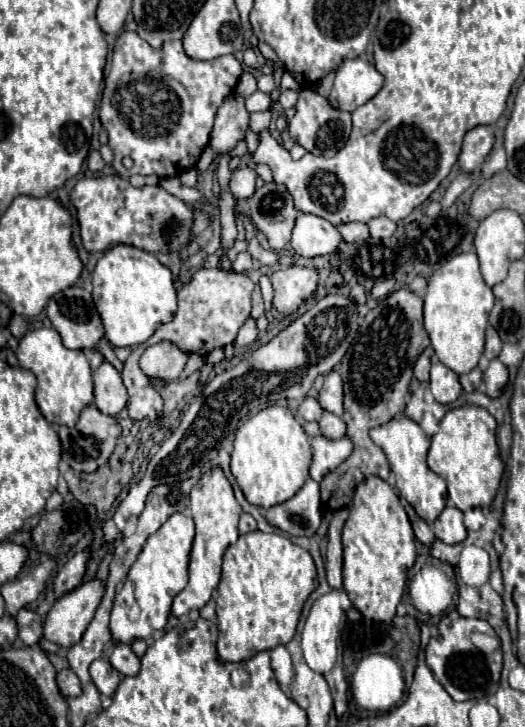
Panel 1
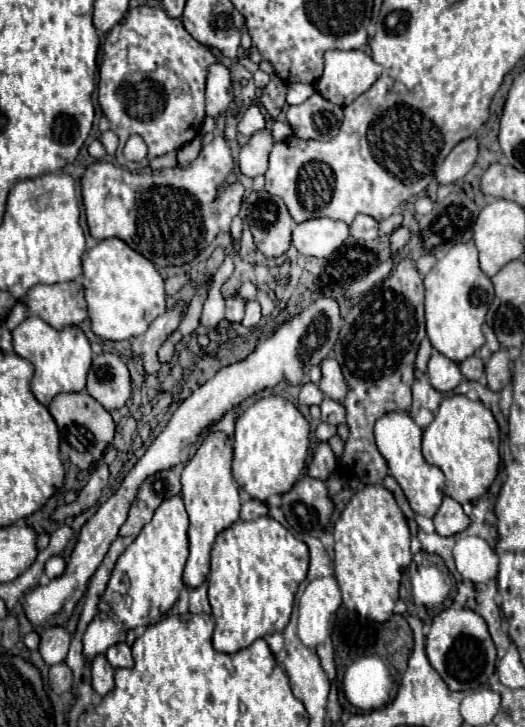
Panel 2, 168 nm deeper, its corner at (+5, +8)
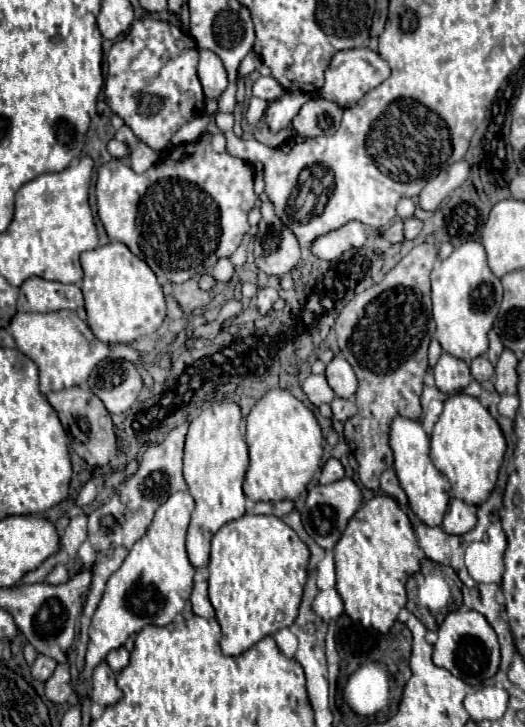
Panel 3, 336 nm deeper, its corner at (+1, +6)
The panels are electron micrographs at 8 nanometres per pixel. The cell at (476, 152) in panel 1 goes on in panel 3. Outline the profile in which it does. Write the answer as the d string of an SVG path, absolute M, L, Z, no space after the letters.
M461 159L455 165L449 165L445 171L441 171L435 179L431 179L423 191L419 193L419 205L425 211L435 211L437 205L459 185L463 185L463 181L467 181L471 171L471 165Z

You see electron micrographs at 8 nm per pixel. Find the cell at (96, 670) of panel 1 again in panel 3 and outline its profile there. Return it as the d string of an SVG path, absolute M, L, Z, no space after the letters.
M103 661L95 673L93 673L93 691L91 691L91 699L99 705L115 705L119 699L123 697L121 689L117 687L115 681L115 673L111 671L111 667Z

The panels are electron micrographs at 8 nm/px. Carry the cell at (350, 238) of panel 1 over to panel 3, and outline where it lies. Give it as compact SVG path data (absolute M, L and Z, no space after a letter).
M399 219L399 221L395 221L389 229L385 229L383 233L379 233L381 237L385 237L387 241L391 241L391 243L399 243L399 241L403 241L405 237L403 237L403 221Z

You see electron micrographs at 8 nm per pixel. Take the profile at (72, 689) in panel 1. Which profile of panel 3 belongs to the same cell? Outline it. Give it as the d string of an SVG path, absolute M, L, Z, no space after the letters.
M59 663L55 673L45 681L45 695L53 703L65 703L73 695L71 687L71 675L69 675L69 663Z

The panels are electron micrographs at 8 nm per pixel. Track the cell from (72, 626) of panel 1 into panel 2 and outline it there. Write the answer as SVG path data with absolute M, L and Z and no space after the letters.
M59 625L53 629L45 629L41 633L41 643L39 643L39 653L41 653L43 661L47 665L61 663L67 657L69 641L71 641L71 635L67 633L65 627Z

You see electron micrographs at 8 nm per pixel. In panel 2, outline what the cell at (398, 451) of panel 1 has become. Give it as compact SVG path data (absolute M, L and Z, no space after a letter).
M385 413L377 423L375 423L375 439L381 455L385 457L389 465L391 477L401 485L411 509L417 515L433 517L443 501L443 491L445 491L445 475L439 471L439 467L429 465L423 455L421 455L421 429L413 423L409 413Z

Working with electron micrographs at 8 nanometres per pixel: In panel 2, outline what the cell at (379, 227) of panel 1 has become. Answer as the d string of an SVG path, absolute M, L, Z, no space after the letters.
M401 213L391 215L389 219L385 219L385 221L381 221L381 223L379 223L379 225L381 225L381 233L391 235L397 227L401 227L401 221L403 221L403 215L401 215Z

